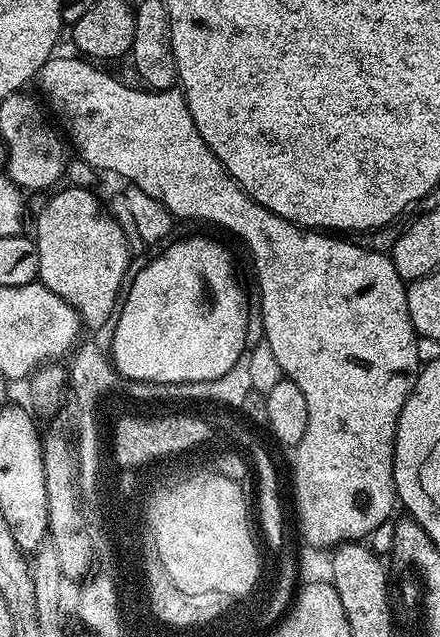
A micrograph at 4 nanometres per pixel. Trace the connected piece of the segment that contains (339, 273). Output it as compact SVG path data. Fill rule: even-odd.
M54 55L50 57L47 63L43 63L43 67L37 73L35 81L36 84L41 84L41 89L45 92L44 100L47 102L49 100L48 108L55 112L61 113L61 117L65 120L65 125L69 128L68 140L71 142L73 140L73 145L78 149L80 160L86 161L89 165L96 167L98 170L104 171L104 169L110 169L117 177L122 177L125 181L130 181L129 185L132 186L134 190L139 192L145 192L151 198L161 201L165 205L165 208L169 213L173 215L174 218L180 219L182 217L185 221L206 221L209 225L218 225L221 229L230 229L239 240L245 241L245 245L249 248L249 257L253 260L253 269L257 272L257 289L261 292L261 325L265 328L265 333L263 333L263 339L271 347L271 352L275 354L275 359L279 359L279 367L281 368L282 374L288 380L295 383L295 387L299 387L299 391L303 391L303 399L307 399L307 431L303 431L303 439L295 447L295 453L297 453L297 462L293 465L293 493L297 496L297 515L295 514L296 520L301 520L301 531L299 527L299 533L305 536L305 541L309 545L329 545L328 547L336 547L344 542L352 541L354 539L365 539L368 533L373 533L389 516L393 513L393 505L397 501L397 488L395 487L395 479L393 478L393 444L397 438L397 424L399 423L399 415L403 411L403 403L407 403L407 399L411 395L411 391L415 387L417 382L417 374L421 372L423 368L423 363L419 359L419 351L417 350L417 333L413 330L413 324L409 318L409 312L407 311L407 295L405 294L407 283L399 275L399 271L395 271L395 263L393 262L392 256L386 255L384 253L376 253L370 249L364 249L359 243L351 242L349 239L342 239L337 235L330 235L325 231L314 231L312 229L303 229L300 225L292 225L287 219L283 219L279 215L275 215L271 211L267 211L267 207L263 207L259 203L255 203L251 198L245 194L244 189L237 184L236 181L230 177L229 172L225 170L219 163L219 159L212 151L207 147L207 143L203 143L203 135L199 135L199 131L195 127L195 119L191 119L191 111L189 110L189 105L185 102L184 92L178 91L176 88L171 89L159 89L152 90L148 87L136 87L137 89L132 89L129 85L124 85L117 77L112 77L109 73L104 73L102 66L100 64L94 63L89 59L82 59L80 56L72 55L73 57L60 57L60 55Z

